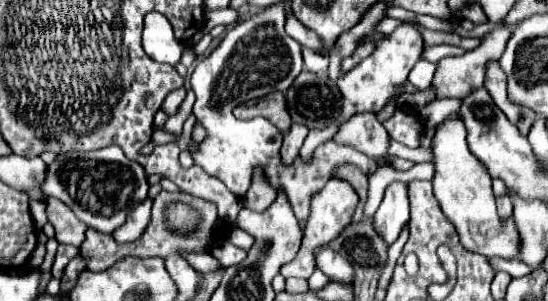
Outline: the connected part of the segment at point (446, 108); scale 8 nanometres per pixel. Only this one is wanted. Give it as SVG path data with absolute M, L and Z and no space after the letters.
M461 99L436 100L419 112L424 121L424 132L420 136L420 147L430 148L436 127L446 117L456 114L460 109Z

